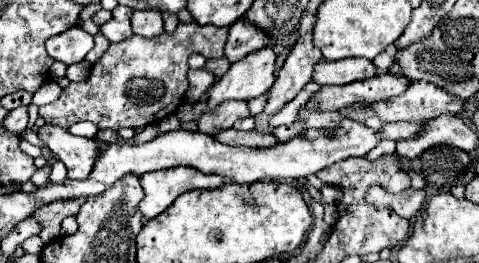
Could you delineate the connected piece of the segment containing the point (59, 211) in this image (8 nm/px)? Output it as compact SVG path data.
M74 198L74 200L62 200L62 202L54 202L54 204L48 204L46 208L40 208L34 218L42 222L42 232L40 232L40 238L44 240L44 244L48 244L50 240L58 238L62 232L60 232L60 222L66 218L66 216L76 216L80 206L84 204L82 198Z

